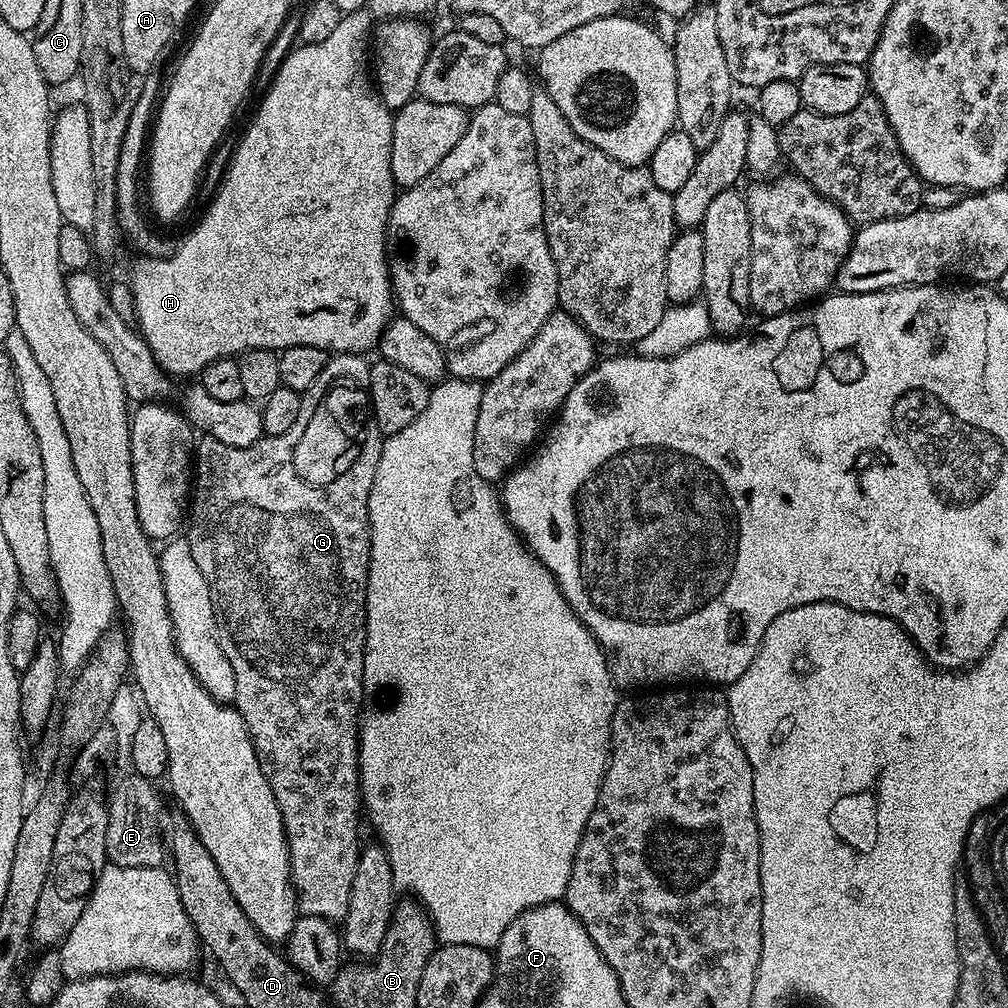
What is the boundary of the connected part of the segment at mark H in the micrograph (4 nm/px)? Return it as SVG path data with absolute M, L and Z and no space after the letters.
M367 7L357 12L341 15L338 27L323 42L300 44L280 64L252 125L244 132L232 165L208 208L208 213L196 224L196 229L185 238L171 256L137 259L132 268L130 285L133 292L135 323L139 335L143 336L154 358L169 377L195 377L210 362L223 356L239 357L249 348L283 350L294 346L318 346L318 350L329 354L368 354L380 342L384 327L394 316L392 276L388 273L388 249L386 247L386 225L392 203L396 201L398 189L390 174L390 142L392 141L393 113L383 104L374 91L370 79L370 64L366 59L366 42L374 28L374 17Z

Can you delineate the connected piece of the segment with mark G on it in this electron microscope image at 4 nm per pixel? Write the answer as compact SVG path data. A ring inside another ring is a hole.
M300 404L298 418L294 422L294 426L290 426L290 430L286 430L286 434L278 434L277 436L265 435L256 444L251 444L249 448L226 446L226 442L218 442L213 436L204 436L195 441L194 487L190 492L190 511L186 516L186 532L188 528L186 539L190 546L190 554L194 554L194 562L197 564L198 570L202 570L202 578L206 578L206 586L210 586L210 602L214 606L216 637L222 646L222 654L226 654L226 658L230 658L230 666L234 666L234 694L236 695L234 707L236 713L246 722L246 730L250 734L252 745L258 754L258 762L262 766L262 774L266 776L266 782L270 784L270 790L274 792L278 810L282 814L284 833L288 839L288 861L290 862L290 870L292 871L292 887L296 890L296 902L299 911L306 916L317 916L318 918L326 918L333 922L340 922L343 921L344 915L346 914L346 906L350 902L350 886L354 882L354 870L356 869L356 863L360 857L362 847L362 839L360 840L360 816L362 820L362 801L360 799L360 713L364 702L364 607L366 606L366 586L368 585L368 567L370 566L368 503L370 502L370 486L374 486L374 474L378 470L382 434L370 434L370 432L368 432L370 428L376 425L375 420L371 418L366 422L356 422L358 430L354 430L354 434L359 444L361 443L360 449L356 449L359 445L356 440L344 442L342 452L336 452L336 458L334 458L334 462L332 462L332 476L330 476L330 480L326 480L326 482L312 482L312 480L308 480L308 478L298 470L298 466L296 466L296 448L294 448L294 442L296 442L298 434L302 432L302 410L303 412L314 412L313 407L309 407L309 404Z

